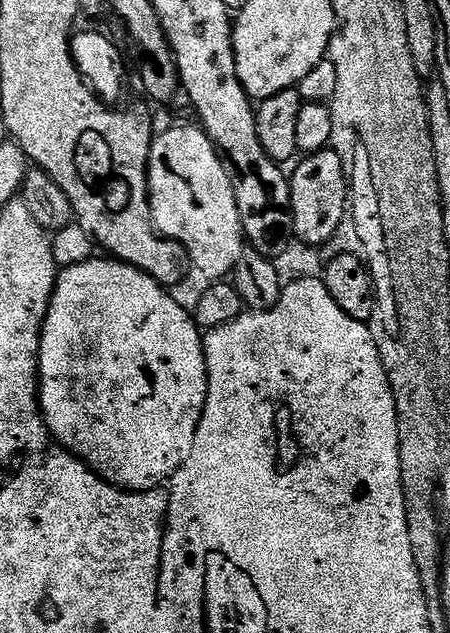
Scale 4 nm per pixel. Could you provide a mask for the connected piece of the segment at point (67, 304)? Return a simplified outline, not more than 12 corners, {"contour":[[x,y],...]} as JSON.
{"contour":[[119,259],[57,274],[53,440],[122,491],[204,415],[195,318]]}

